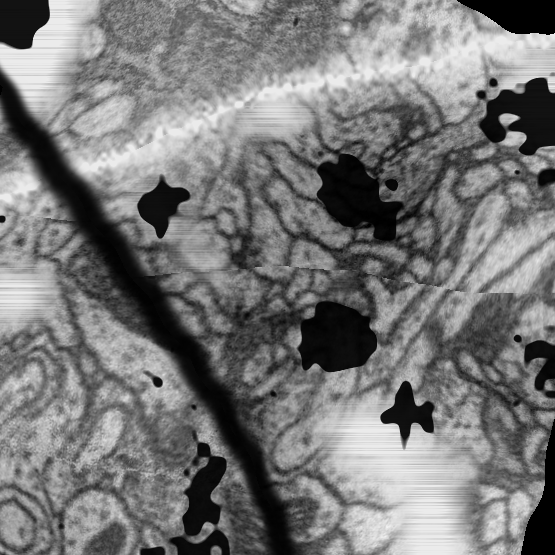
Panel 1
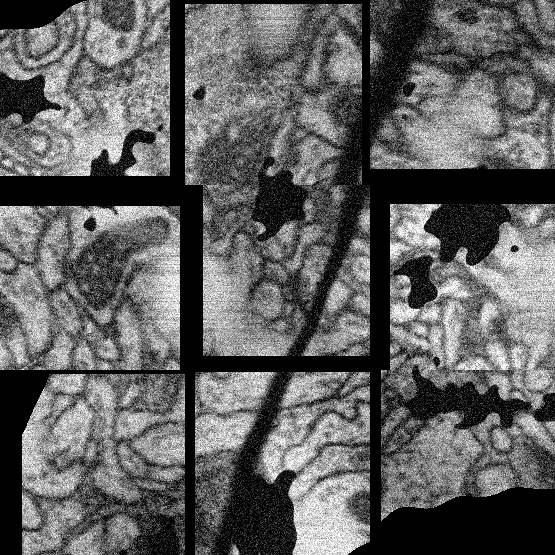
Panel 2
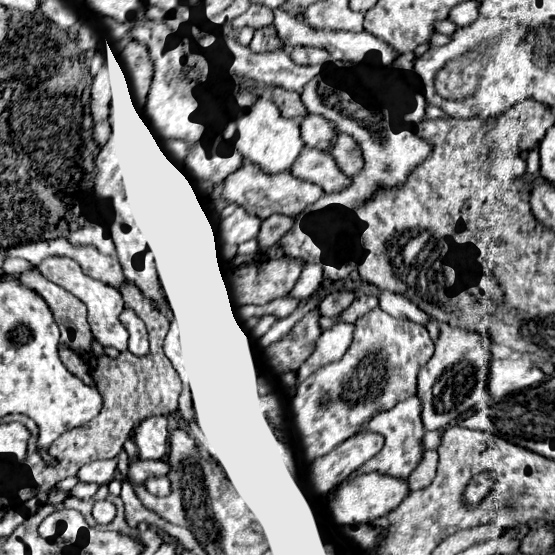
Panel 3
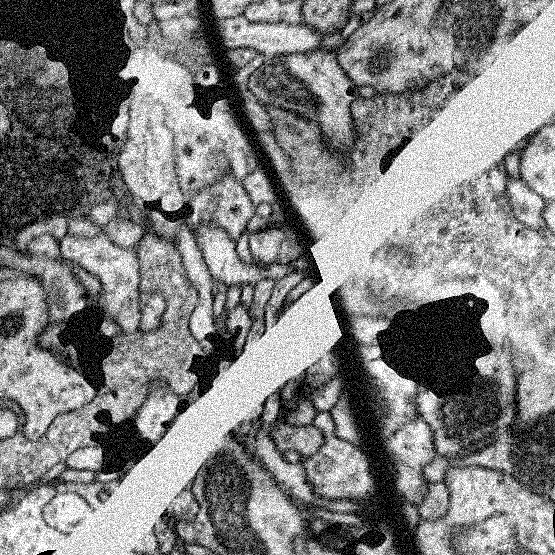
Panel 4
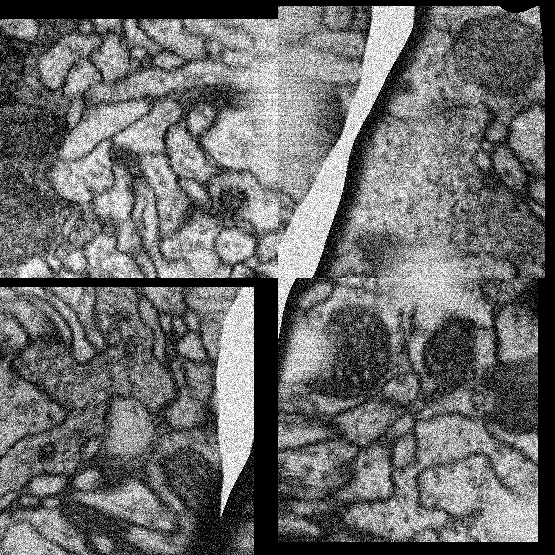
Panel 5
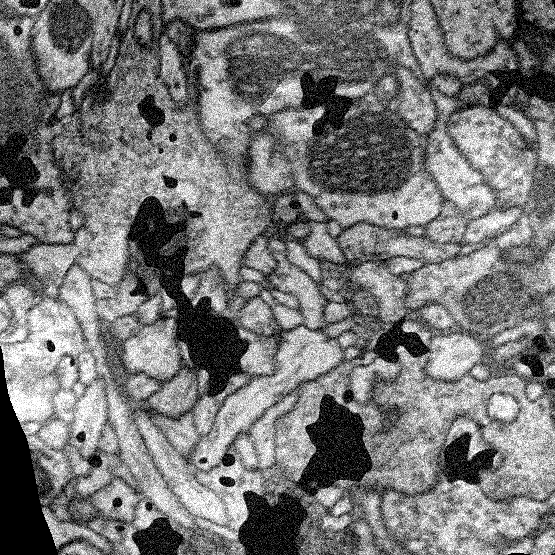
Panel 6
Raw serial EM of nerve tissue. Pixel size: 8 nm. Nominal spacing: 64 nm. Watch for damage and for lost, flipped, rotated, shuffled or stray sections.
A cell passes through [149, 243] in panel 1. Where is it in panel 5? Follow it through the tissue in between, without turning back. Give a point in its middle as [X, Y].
[187, 158]

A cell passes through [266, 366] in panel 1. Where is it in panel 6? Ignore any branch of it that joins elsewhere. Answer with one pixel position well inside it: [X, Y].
[284, 208]

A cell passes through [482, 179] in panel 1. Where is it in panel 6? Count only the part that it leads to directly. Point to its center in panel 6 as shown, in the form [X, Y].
[452, 356]

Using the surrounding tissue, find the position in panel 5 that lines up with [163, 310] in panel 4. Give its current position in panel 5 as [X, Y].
[123, 338]

